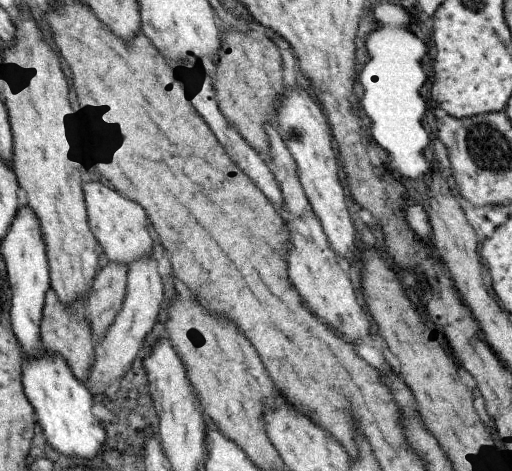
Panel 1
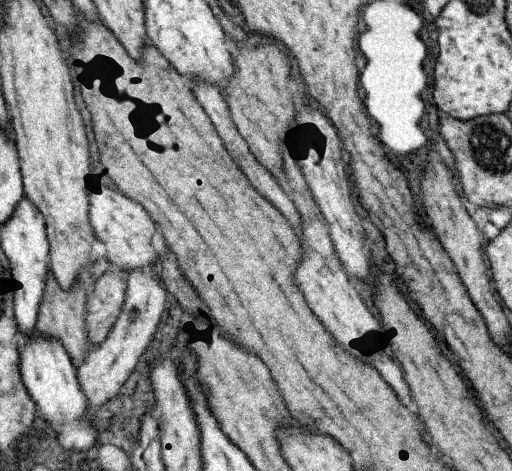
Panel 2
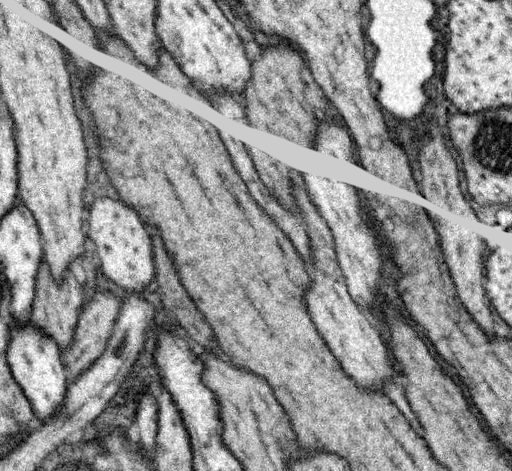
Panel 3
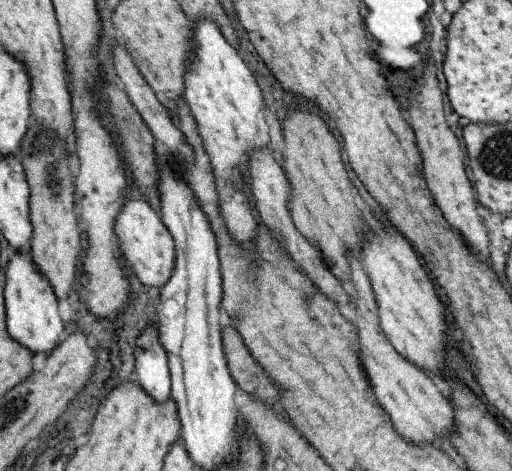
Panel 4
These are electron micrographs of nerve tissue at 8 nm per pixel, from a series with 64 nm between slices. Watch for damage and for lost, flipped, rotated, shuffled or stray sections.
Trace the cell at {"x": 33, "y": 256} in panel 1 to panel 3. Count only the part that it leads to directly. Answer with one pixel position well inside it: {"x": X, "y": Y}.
{"x": 16, "y": 238}

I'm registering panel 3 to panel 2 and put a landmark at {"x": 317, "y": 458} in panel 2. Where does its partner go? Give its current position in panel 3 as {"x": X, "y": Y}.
{"x": 313, "y": 466}

